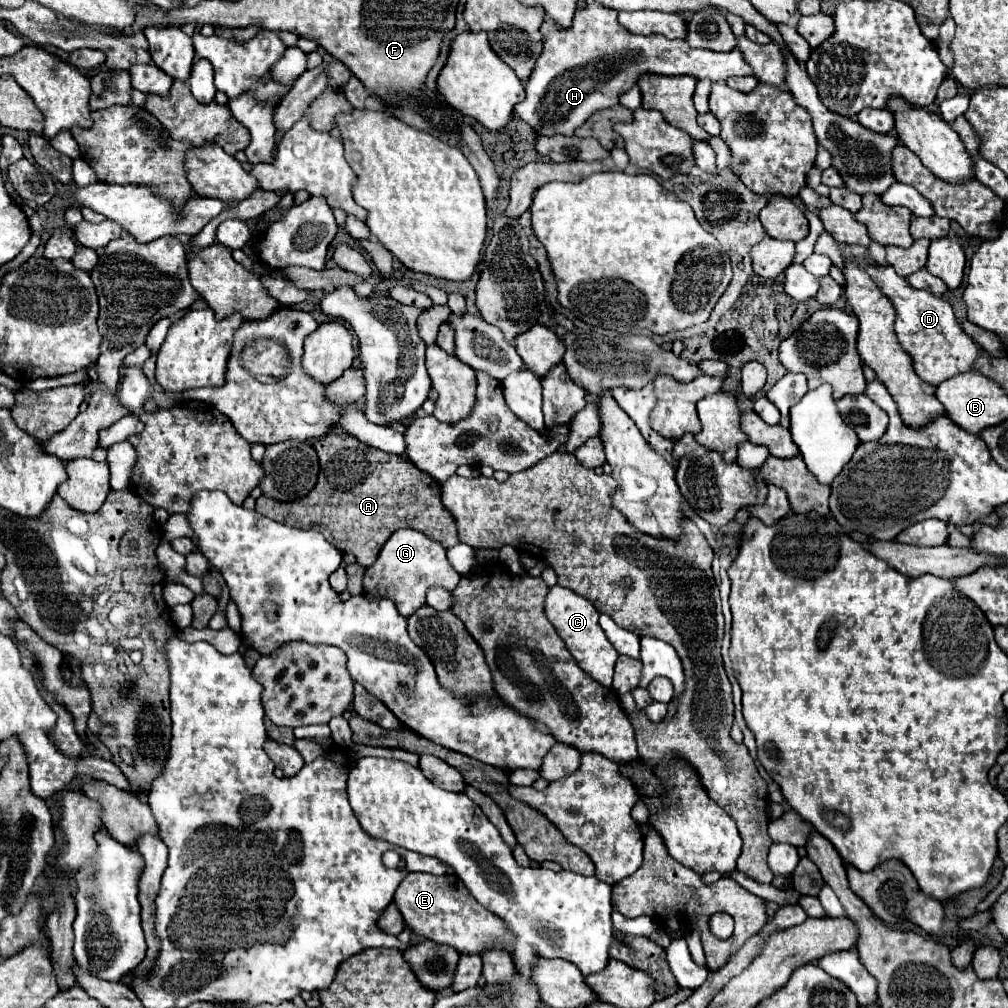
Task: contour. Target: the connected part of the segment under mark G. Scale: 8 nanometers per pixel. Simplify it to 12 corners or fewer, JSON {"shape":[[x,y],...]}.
{"shape":[[397,530],[367,568],[363,592],[401,616],[425,606],[431,586],[461,574],[441,542]]}

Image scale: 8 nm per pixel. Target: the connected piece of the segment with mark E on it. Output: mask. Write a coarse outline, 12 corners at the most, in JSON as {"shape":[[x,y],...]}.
{"shape":[[411,872],[395,892],[405,924],[461,954],[513,934],[457,876]]}

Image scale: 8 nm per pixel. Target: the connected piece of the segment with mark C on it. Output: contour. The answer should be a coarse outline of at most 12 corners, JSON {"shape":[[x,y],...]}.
{"shape":[[557,584],[545,614],[579,668],[609,688],[619,654],[593,604]]}

